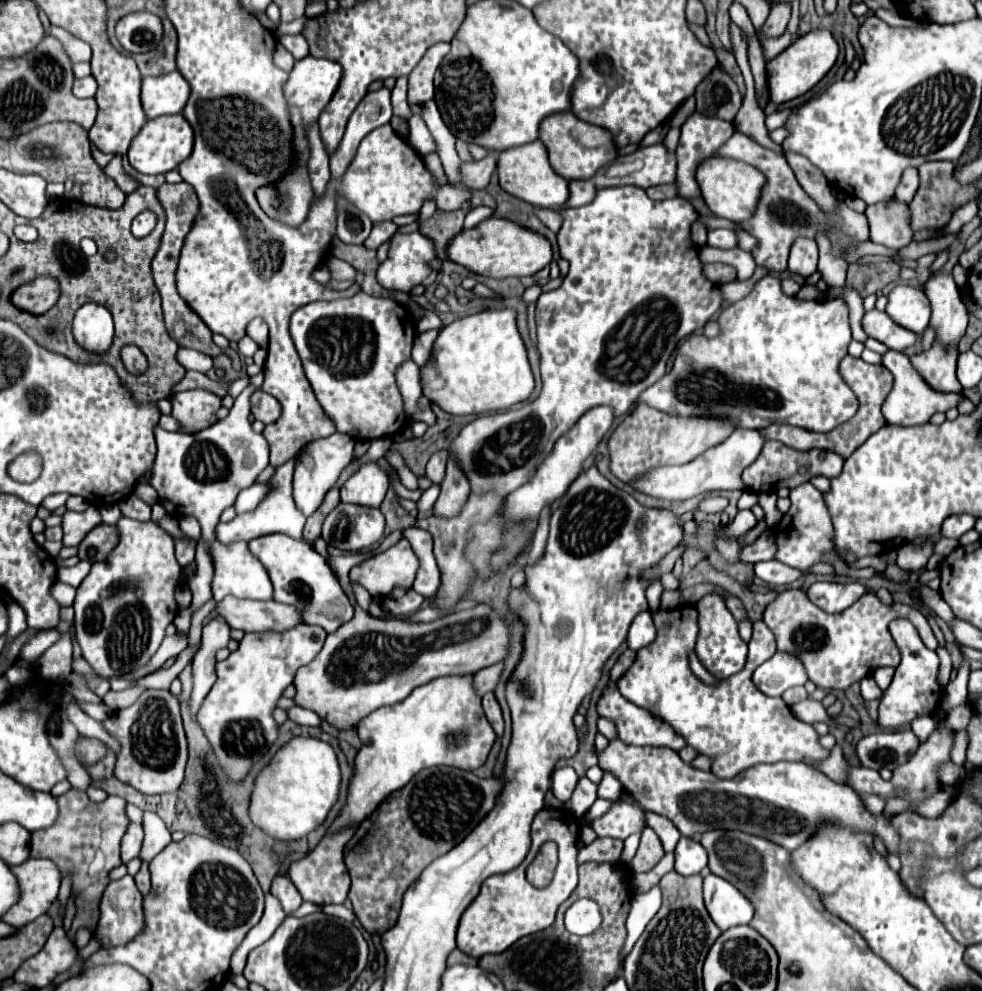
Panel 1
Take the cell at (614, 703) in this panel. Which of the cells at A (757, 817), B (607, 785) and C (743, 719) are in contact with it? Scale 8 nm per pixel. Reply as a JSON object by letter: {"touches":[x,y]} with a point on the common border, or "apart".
{"A":{"touches":[634,744]},"B":"apart","C":{"touches":[652,714]}}

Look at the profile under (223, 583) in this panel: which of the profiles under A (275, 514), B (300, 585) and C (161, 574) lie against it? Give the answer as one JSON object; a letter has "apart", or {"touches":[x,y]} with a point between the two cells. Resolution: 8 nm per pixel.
{"A":{"touches":[230,542]},"B":{"touches":[264,568]},"C":"apart"}

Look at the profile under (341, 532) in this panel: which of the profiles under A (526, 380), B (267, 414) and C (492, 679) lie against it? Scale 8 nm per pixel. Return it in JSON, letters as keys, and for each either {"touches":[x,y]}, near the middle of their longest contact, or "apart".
{"A":"apart","B":"apart","C":"apart"}

